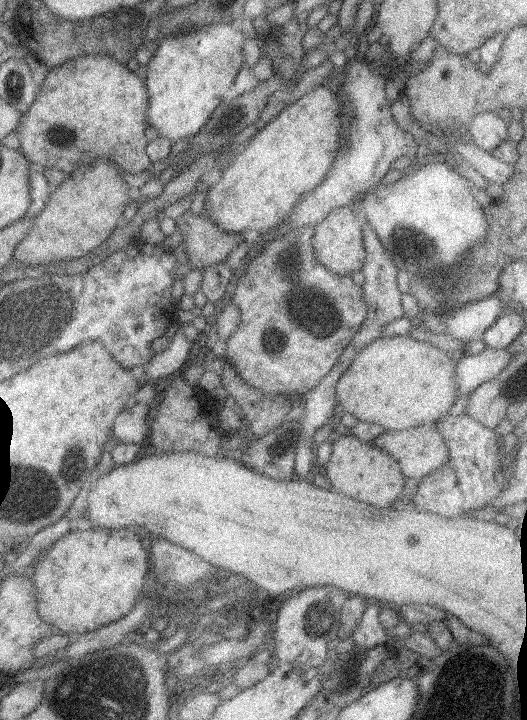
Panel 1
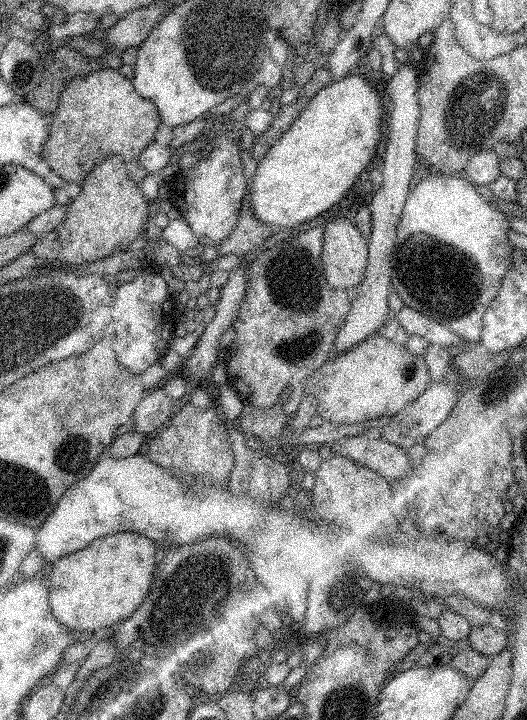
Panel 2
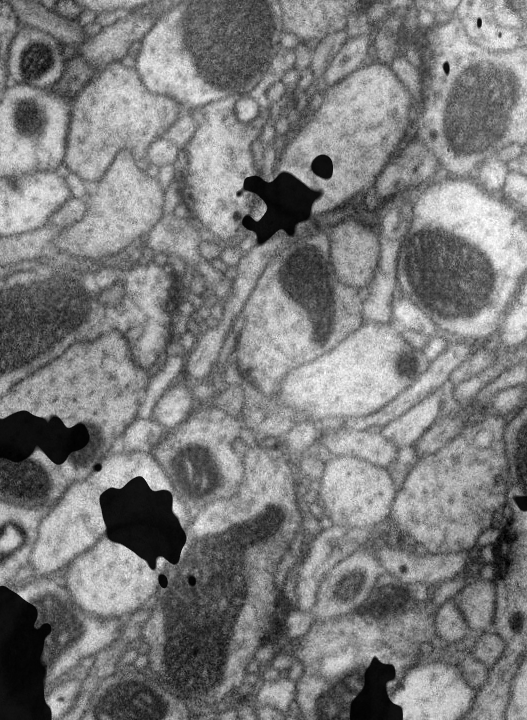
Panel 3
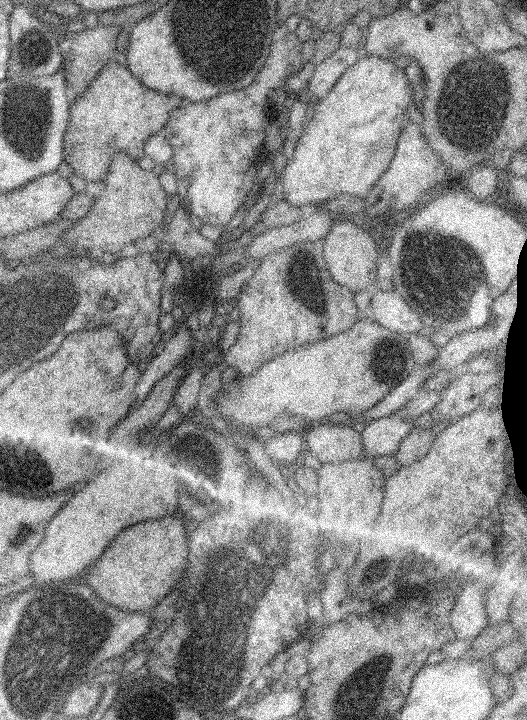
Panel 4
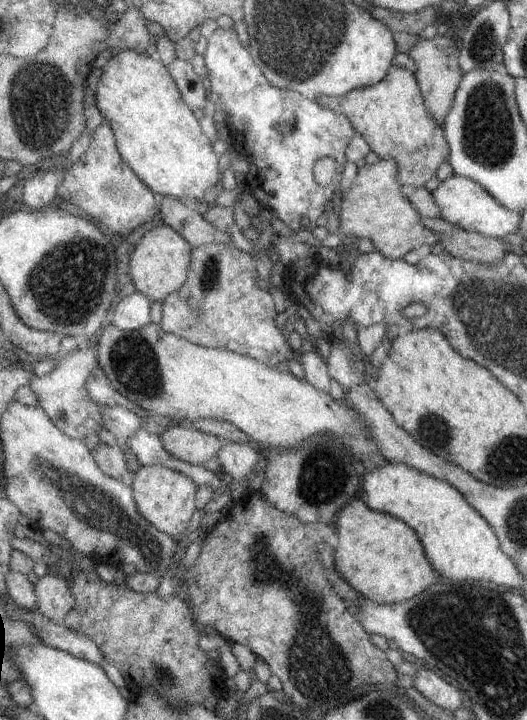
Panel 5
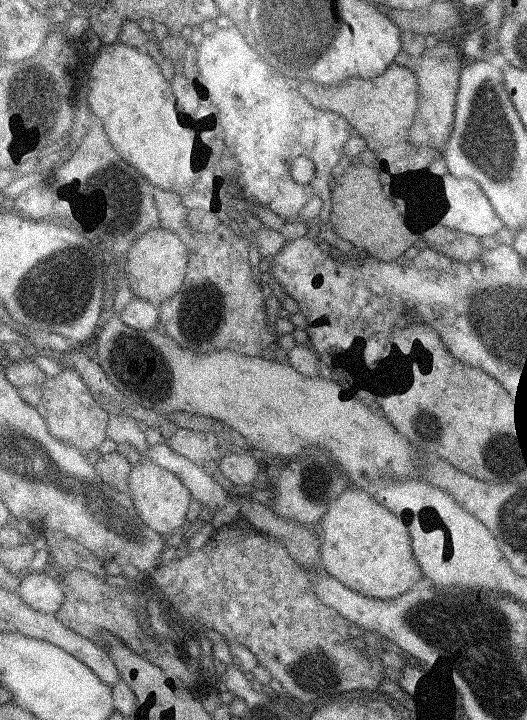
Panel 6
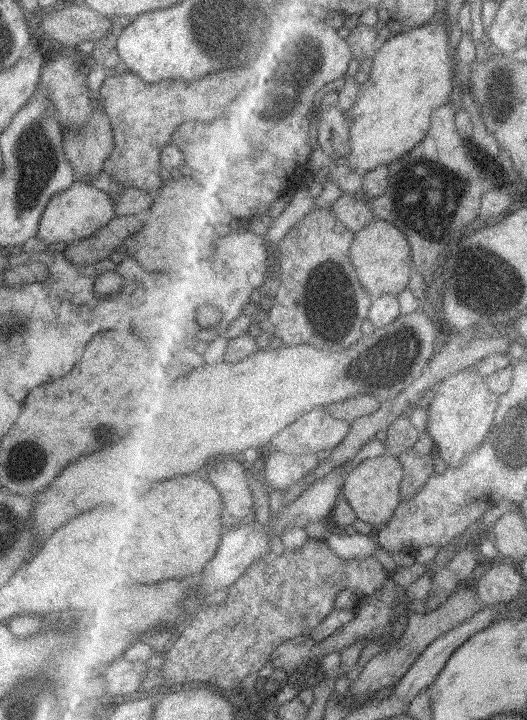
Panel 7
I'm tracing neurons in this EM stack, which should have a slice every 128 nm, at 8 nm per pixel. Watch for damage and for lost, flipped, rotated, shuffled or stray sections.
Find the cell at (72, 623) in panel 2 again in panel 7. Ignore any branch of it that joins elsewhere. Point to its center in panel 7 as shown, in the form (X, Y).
(175, 530)

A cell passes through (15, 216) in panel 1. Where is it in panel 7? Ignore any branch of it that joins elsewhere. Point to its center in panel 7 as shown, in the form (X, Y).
(75, 214)

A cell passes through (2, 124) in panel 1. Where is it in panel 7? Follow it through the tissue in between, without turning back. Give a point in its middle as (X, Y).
(6, 213)

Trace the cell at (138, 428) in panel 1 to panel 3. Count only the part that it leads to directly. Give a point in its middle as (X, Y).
(176, 405)

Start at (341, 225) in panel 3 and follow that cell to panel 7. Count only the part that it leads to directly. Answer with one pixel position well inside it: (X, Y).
(380, 253)

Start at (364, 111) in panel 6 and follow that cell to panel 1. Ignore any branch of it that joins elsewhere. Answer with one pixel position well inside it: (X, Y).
(90, 108)

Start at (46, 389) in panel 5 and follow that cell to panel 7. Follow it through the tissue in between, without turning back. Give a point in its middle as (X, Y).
(462, 412)

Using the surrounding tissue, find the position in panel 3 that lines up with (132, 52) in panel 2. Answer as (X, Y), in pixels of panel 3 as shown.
(138, 47)

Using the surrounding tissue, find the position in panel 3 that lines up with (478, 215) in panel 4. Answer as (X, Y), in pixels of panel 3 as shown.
(486, 217)

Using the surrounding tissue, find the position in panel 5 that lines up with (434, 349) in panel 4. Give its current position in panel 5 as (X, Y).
(84, 351)

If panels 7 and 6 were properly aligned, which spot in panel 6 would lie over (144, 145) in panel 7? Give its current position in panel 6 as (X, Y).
(379, 136)

